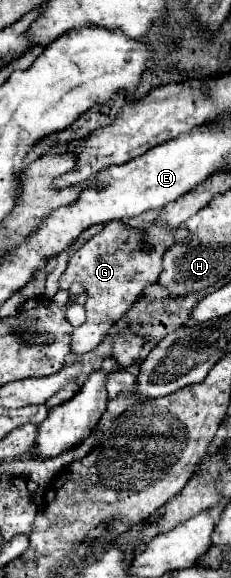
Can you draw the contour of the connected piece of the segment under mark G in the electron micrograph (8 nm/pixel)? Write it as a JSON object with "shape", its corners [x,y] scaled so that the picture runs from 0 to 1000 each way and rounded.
{"shape":[[[485,382],[407,407],[329,441],[294,452],[294,462],[260,483],[260,500],[294,500],[312,490],[346,490],[372,507],[372,555],[320,569],[303,607],[364,614],[450,590],[450,576],[537,548],[537,542],[615,510],[623,497],[684,486],[701,472],[701,441],[719,431],[814,410],[805,396],[727,396],[693,386],[641,396],[563,396],[528,382]]]}

